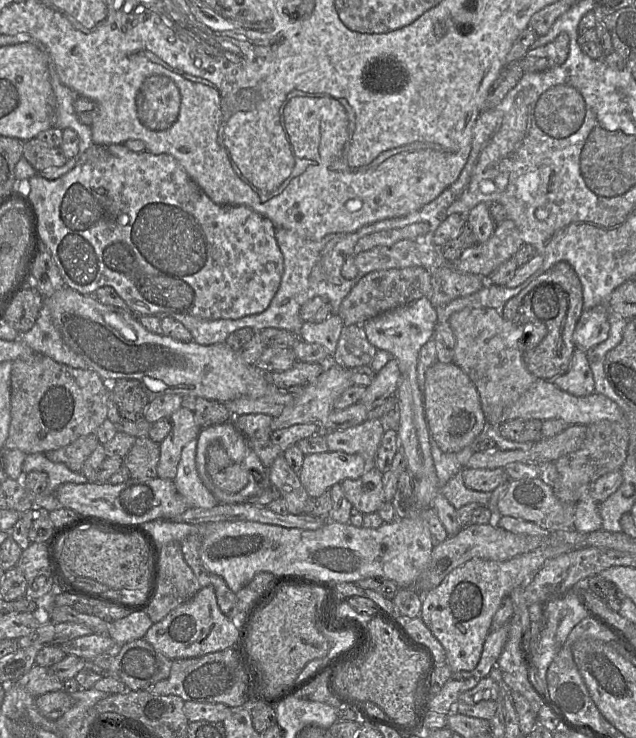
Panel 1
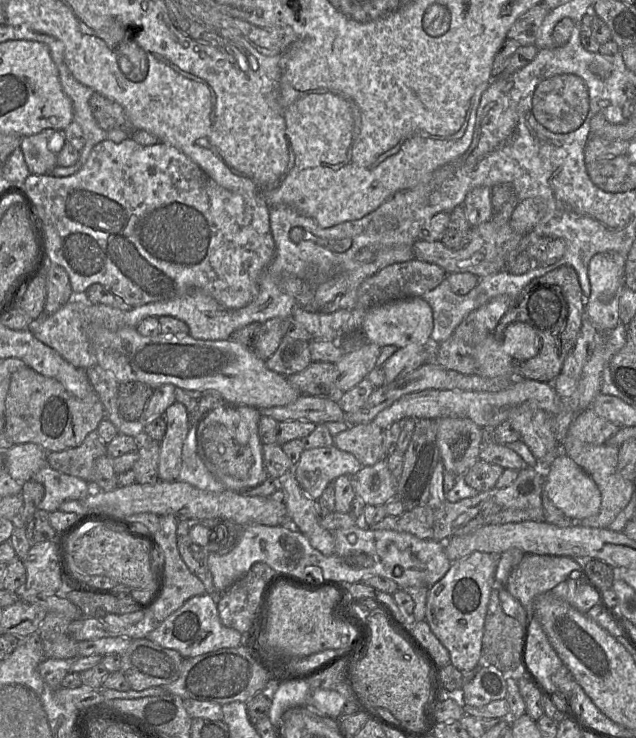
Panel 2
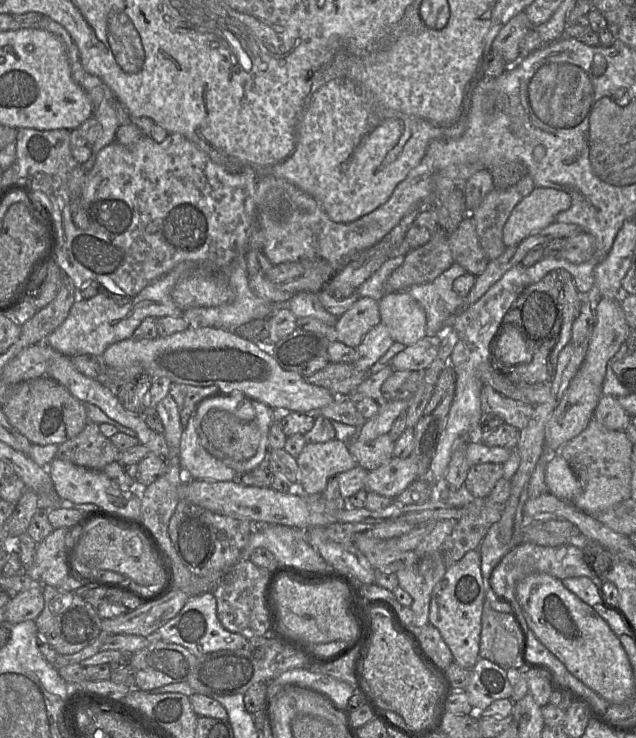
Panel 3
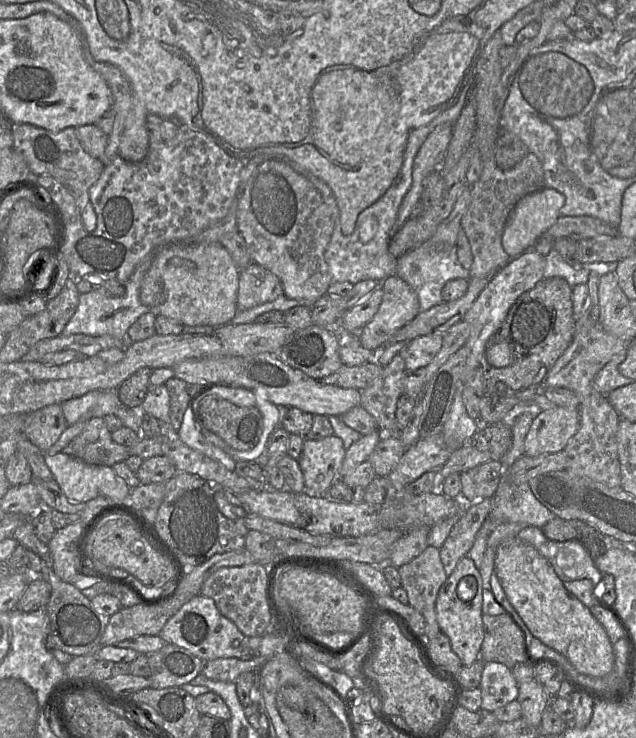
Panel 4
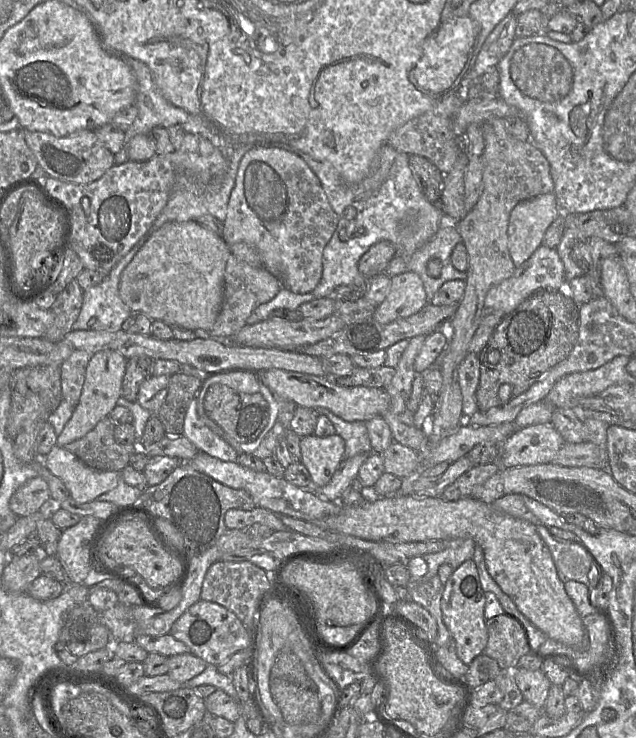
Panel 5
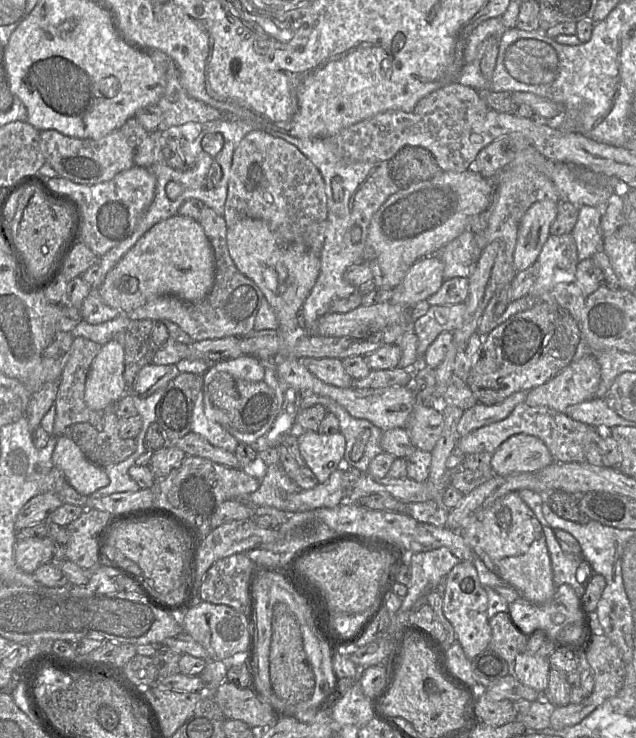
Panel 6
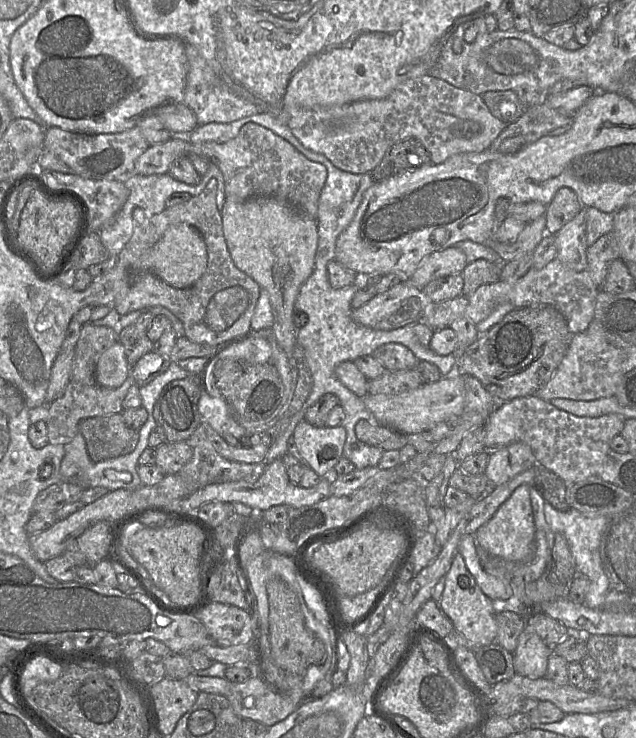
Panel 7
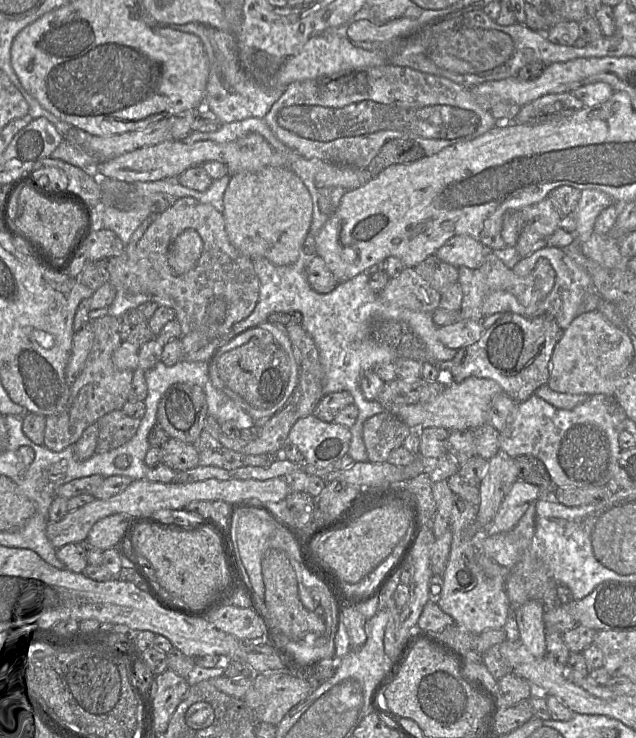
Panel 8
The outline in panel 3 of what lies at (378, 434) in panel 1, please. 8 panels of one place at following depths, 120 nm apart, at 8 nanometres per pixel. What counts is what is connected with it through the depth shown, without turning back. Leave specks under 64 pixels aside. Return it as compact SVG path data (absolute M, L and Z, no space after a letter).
M389 434L380 435L367 442L355 437L347 443L357 464L367 471L375 470L390 461L393 458L394 444Z

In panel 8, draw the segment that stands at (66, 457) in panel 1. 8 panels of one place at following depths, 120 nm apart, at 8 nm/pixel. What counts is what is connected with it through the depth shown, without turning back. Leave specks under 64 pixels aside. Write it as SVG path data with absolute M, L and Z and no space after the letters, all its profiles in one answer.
M114 410L96 423L99 435L95 453L105 453L130 441L137 432L140 420L127 416L122 410Z

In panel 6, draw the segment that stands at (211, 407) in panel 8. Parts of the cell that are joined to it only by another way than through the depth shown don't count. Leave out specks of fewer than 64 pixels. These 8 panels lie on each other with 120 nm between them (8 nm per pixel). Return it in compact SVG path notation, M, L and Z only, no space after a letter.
M200 389L193 407L191 431L201 435L214 446L235 453L239 442L220 424L206 416L203 397L204 392Z

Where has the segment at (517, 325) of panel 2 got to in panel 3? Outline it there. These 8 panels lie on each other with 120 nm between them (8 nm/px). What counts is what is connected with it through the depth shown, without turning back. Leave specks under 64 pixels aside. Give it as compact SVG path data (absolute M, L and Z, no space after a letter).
M505 327L503 329L494 356L505 365L518 365L531 361L531 353L526 341L514 327Z

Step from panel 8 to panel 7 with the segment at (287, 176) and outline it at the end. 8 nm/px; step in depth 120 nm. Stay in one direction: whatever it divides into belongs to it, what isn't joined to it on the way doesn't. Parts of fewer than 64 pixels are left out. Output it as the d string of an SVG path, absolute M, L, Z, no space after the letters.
M272 197L243 201L226 198L221 216L231 258L239 270L268 292L274 316L272 331L279 346L292 359L298 330L293 322L294 305L301 286L315 267L317 222L315 218Z

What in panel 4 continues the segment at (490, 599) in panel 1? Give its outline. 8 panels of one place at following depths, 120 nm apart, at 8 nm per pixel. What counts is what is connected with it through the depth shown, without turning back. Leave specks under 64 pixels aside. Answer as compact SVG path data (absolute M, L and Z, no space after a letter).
M464 556L443 583L436 598L435 611L439 628L449 638L451 648L463 666L470 666L480 658L480 648L484 638L482 591L479 570L471 558Z

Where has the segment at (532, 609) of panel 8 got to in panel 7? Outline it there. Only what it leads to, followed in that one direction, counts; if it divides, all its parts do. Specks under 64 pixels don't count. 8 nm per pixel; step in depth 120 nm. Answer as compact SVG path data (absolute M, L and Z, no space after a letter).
M525 625L514 651L515 672L532 679L546 676L551 648L540 638L532 626Z

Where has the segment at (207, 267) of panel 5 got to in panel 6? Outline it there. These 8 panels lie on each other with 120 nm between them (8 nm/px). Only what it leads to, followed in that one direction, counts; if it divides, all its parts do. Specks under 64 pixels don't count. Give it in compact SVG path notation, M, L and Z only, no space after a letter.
M175 215L154 225L137 241L107 273L99 295L106 305L129 313L162 296L199 302L210 293L214 280L214 252L203 227L192 218Z

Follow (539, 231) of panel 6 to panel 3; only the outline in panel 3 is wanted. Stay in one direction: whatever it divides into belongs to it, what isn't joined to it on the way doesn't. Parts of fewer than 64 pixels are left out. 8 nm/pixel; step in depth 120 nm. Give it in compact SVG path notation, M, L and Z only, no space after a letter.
M537 188L512 210L503 228L503 242L511 247L538 229L555 221L556 215L571 205L568 193L554 188Z

